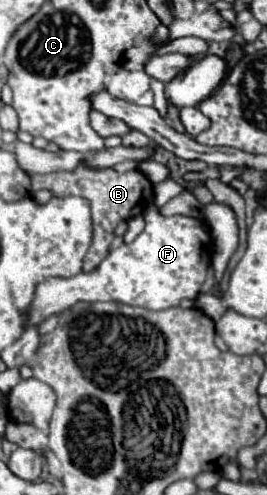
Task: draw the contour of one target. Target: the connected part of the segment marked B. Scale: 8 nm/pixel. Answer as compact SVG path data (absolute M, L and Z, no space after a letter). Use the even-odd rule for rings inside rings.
M79 163L73 171L59 171L59 173L49 173L49 175L33 175L31 181L33 191L37 189L47 189L51 191L53 197L83 197L91 205L91 219L93 219L93 241L91 247L83 259L83 271L89 273L93 271L103 257L109 253L109 243L115 237L113 231L119 221L129 219L135 209L137 213L143 213L147 207L153 205L153 183L139 171L125 171L117 173L113 169L93 169L87 163Z

